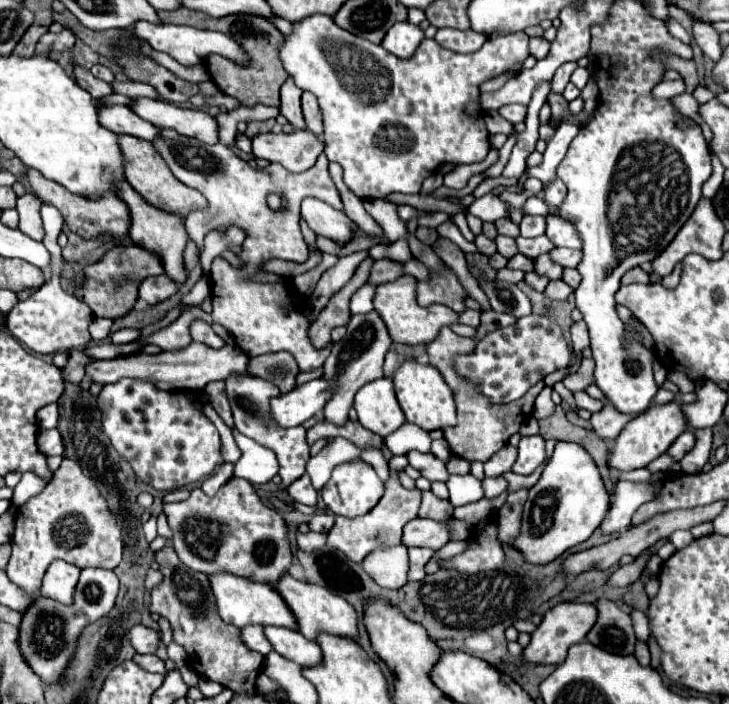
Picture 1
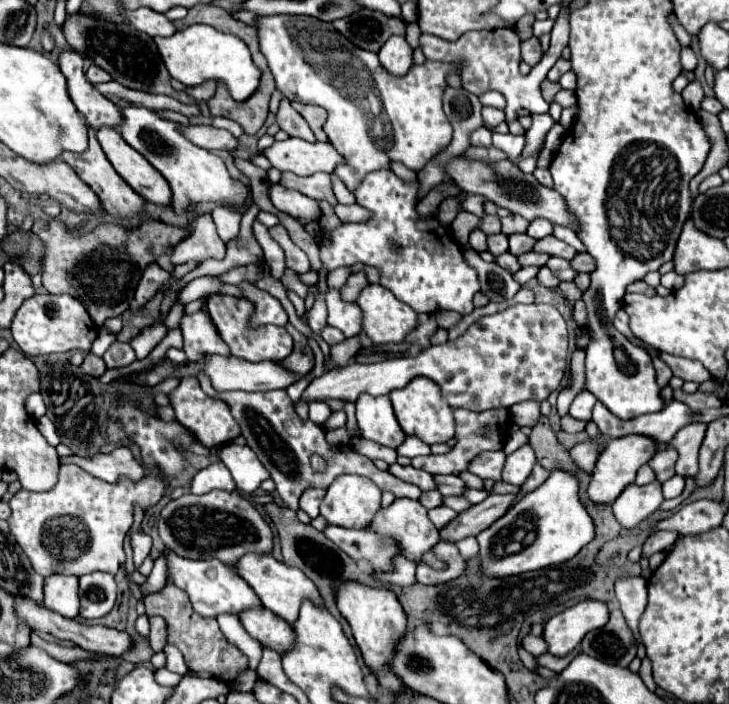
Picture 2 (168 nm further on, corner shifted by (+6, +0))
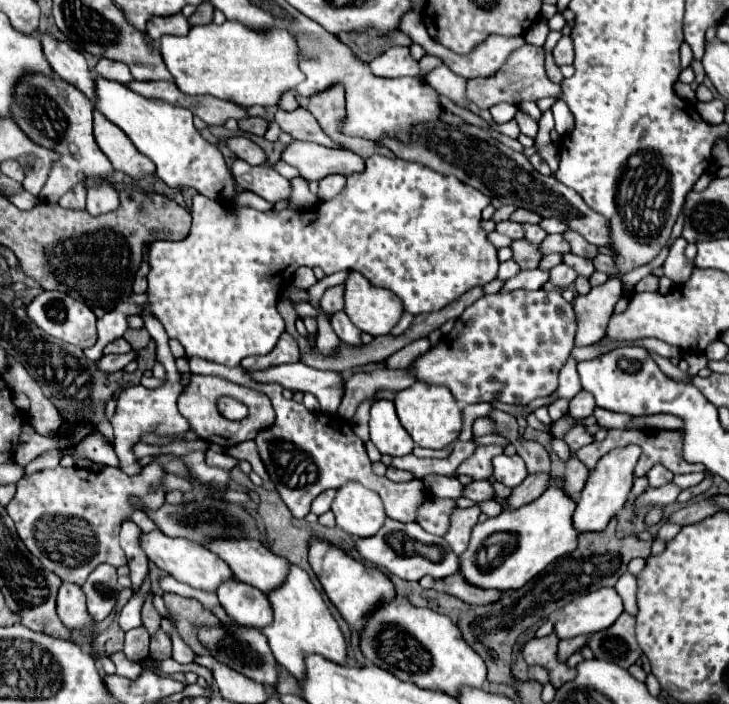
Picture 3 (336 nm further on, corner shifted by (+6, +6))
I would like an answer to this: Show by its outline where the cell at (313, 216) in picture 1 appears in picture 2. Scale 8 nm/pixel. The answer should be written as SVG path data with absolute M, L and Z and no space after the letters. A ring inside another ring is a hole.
M281 183L269 185L269 199L277 207L277 211L287 213L291 217L313 219L317 217L317 211L319 211L319 205L315 199L309 199L293 189L285 189Z

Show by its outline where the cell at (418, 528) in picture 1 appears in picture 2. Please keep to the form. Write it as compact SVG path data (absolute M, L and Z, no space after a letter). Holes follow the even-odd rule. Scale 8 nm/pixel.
M491 493L485 501L473 505L469 511L459 513L459 517L453 523L441 529L439 531L441 539L455 543L469 535L479 535L485 527L489 527L491 523L501 519L501 515L507 513L507 509L515 503L515 497L517 497L515 493L507 493L507 495Z

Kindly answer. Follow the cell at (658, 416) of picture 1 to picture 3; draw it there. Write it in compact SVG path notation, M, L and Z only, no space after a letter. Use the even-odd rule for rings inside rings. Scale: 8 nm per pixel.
M625 445L625 447L617 447L609 451L597 461L595 469L589 473L589 479L581 491L581 499L573 515L573 523L581 533L583 531L603 531L609 519L625 505L629 491L633 487L633 469L635 469L639 455L641 455L641 449L637 445Z

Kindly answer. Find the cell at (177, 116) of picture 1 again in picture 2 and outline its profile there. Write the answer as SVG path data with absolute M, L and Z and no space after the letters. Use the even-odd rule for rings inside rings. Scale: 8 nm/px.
M191 125L191 127L181 127L181 131L187 135L191 143L209 151L225 149L233 153L237 149L237 139L225 129L217 129L211 125Z

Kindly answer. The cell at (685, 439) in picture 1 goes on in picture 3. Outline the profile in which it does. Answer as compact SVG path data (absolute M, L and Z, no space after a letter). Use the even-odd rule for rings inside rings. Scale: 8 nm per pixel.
M657 463L647 473L647 479L649 479L651 487L661 487L661 485L665 485L665 483L669 483L673 479L673 473L669 469L665 469L661 463Z

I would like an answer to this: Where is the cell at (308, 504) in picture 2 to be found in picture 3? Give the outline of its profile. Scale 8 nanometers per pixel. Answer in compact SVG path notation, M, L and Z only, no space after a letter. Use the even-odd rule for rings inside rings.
M327 489L327 491L319 493L319 495L313 499L313 503L311 503L311 513L323 515L325 511L329 511L333 497L335 497L335 489Z

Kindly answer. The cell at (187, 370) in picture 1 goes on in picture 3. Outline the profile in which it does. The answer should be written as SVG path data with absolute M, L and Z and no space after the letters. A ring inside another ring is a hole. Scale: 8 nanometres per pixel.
M301 361L275 365L259 371L247 371L257 383L279 383L291 391L313 393L319 399L321 411L327 415L337 413L343 397L343 379L337 371L319 371Z

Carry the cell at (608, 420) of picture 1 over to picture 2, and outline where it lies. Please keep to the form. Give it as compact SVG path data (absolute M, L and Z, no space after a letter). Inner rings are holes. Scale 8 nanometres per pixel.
M587 439L585 443L579 443L579 445L575 445L575 447L569 451L573 463L575 463L581 471L585 471L585 473L591 473L591 471L593 471L595 461L597 461L597 457L599 457L599 453L595 451L595 443L597 443L597 439Z

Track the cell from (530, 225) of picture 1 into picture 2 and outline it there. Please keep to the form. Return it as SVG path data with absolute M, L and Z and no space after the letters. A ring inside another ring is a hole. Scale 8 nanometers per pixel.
M535 219L529 229L527 229L527 235L535 237L535 239L543 239L547 235L553 235L553 225L547 221L547 219Z

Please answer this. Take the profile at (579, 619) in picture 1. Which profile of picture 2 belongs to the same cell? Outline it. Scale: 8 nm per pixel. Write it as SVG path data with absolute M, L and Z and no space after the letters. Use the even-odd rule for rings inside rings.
M587 599L551 617L545 623L543 639L549 645L549 653L563 657L571 653L589 631L603 627L607 621L609 605L603 601Z

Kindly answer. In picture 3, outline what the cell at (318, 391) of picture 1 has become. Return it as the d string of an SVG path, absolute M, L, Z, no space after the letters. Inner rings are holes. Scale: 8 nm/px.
M557 291L483 295L465 309L449 335L413 359L405 371L417 381L447 387L455 401L467 405L479 401L527 405L557 389L561 365L565 365L573 349L575 329L573 305Z

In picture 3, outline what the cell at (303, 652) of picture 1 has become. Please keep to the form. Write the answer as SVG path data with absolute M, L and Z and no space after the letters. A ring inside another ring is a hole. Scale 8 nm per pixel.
M227 581L227 585L221 585L217 591L217 597L227 615L241 625L263 629L273 621L273 609L265 593L247 583Z

